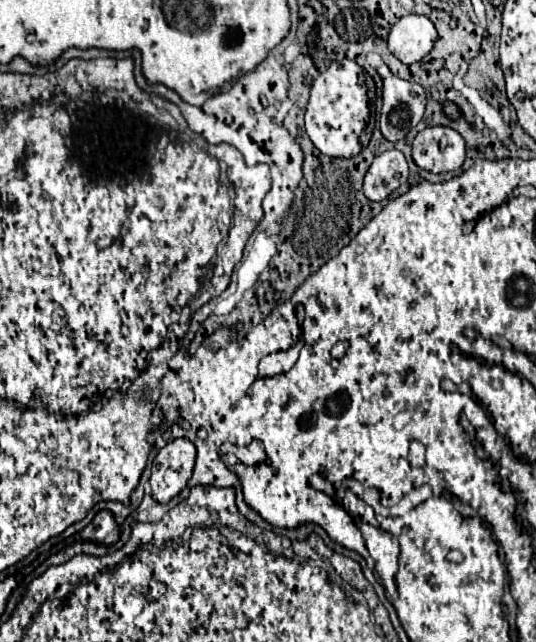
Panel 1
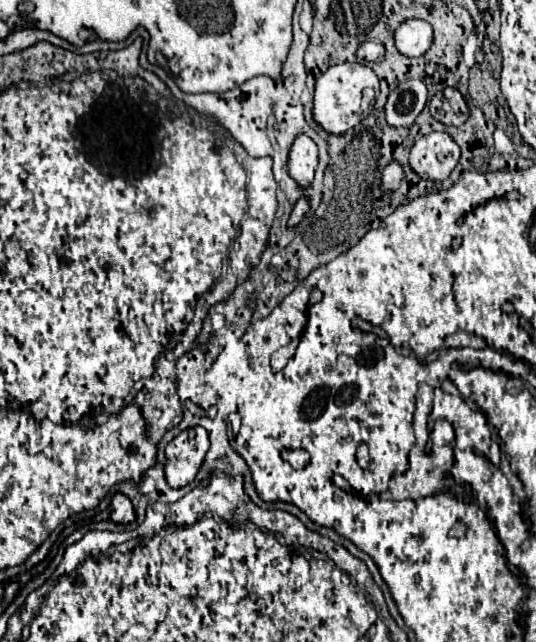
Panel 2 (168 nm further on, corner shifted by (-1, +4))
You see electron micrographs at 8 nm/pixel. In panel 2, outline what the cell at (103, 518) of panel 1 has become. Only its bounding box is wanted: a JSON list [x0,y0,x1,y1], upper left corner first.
[108,494,134,524]

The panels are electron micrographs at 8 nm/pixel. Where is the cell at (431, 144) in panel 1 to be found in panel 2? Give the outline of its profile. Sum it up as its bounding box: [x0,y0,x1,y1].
[410,132,460,180]

